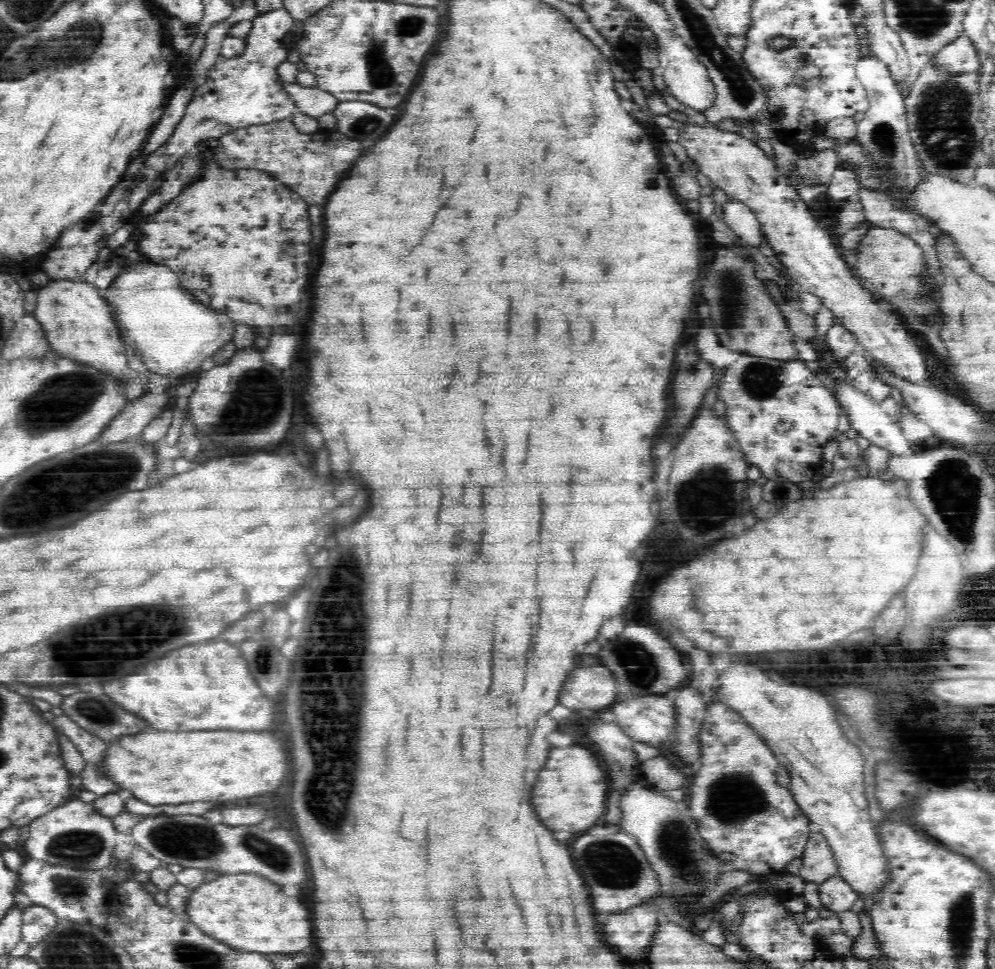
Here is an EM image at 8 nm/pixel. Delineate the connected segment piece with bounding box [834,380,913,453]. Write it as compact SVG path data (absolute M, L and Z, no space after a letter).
M837 380L834 386L834 394L836 394L839 406L846 410L850 428L854 428L858 432L859 437L867 439L872 444L886 448L891 453L910 453L913 450L912 445L902 435L902 429L900 429L898 423L892 421L884 407L874 401L869 395L860 391L846 380Z

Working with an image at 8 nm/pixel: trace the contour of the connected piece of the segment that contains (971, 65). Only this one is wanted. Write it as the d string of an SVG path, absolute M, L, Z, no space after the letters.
M964 35L949 42L938 52L934 52L930 63L936 71L942 71L942 73L946 73L952 78L972 73L978 68L976 49L970 43L970 39Z

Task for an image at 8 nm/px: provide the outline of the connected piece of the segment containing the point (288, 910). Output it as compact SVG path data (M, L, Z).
M238 872L238 874L221 874L212 882L202 883L192 890L189 896L186 918L194 921L198 928L233 948L248 952L300 952L308 948L314 940L310 908L302 902L300 896L288 896L282 892L282 886L256 874L256 872Z

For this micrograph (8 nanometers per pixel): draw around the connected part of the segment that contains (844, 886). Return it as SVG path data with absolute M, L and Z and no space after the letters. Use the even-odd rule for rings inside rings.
M838 872L820 883L819 887L821 904L834 912L852 909L858 898L858 892Z

